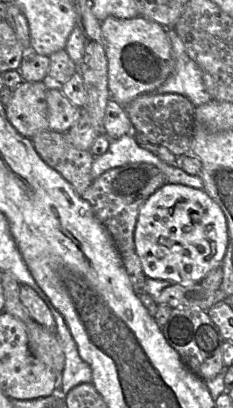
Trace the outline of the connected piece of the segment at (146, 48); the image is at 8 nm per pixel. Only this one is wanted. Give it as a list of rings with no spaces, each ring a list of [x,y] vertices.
[[[113,16],[101,22],[101,34],[108,61],[110,98],[123,107],[139,95],[154,93],[174,69],[168,29],[143,16],[119,19]]]

